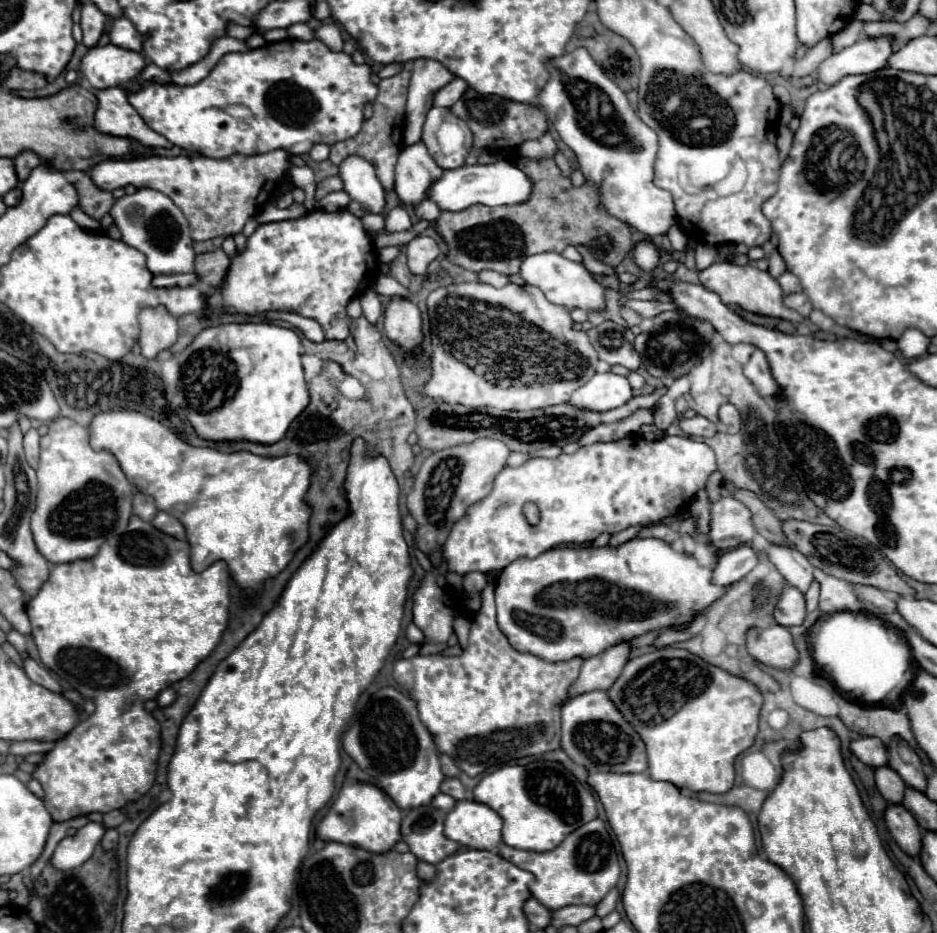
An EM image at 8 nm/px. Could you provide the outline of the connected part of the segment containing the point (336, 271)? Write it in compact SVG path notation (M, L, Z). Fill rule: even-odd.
M312 210L296 220L260 224L254 230L254 234L246 238L246 248L234 258L230 258L230 266L224 276L224 286L218 286L214 290L222 296L222 304L218 306L220 312L234 310L238 314L250 316L266 310L296 312L300 316L314 318L322 326L326 340L346 340L350 336L350 326L346 322L346 306L352 298L372 288L376 276L378 260L374 256L374 244L362 220L348 210Z

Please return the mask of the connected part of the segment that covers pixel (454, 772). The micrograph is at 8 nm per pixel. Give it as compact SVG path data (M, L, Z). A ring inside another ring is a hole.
M442 754L442 756L440 756L440 764L442 764L442 772L444 772L444 776L446 776L446 778L454 778L454 776L458 776L458 774L460 774L458 766L452 762L452 758L450 758L450 756Z

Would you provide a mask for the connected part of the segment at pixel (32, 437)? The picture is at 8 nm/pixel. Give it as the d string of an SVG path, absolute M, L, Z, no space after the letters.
M34 428L30 432L26 432L26 436L24 436L24 454L26 454L28 464L36 470L38 468L38 454L40 454L40 434Z

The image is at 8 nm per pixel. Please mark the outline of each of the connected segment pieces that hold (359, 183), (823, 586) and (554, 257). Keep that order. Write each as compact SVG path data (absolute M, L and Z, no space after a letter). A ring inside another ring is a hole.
M348 156L340 162L338 174L344 182L344 190L352 200L360 202L364 210L374 214L380 214L384 210L384 188L376 176L374 166L368 160L360 156Z
M814 570L814 578L820 582L820 610L824 614L834 612L862 612L864 606L856 596L850 582L834 578L822 570Z
M542 252L542 254L534 254L528 256L518 272L526 284L530 286L538 286L546 298L554 304L566 306L568 310L574 308L582 308L582 310L602 310L606 306L604 300L604 286L578 262L570 262L566 260L562 254L556 252Z

